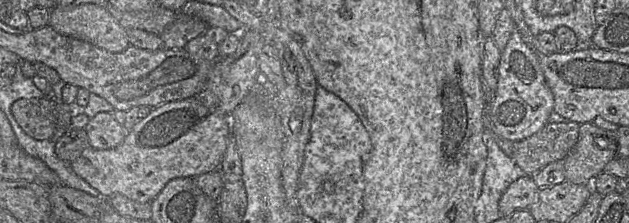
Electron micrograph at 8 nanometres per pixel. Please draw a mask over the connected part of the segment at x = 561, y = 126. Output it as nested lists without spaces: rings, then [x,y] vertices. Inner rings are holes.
[[[577,122],[547,123],[532,136],[511,141],[493,134],[502,151],[510,157],[526,175],[533,175],[548,164],[563,160],[579,135]]]

